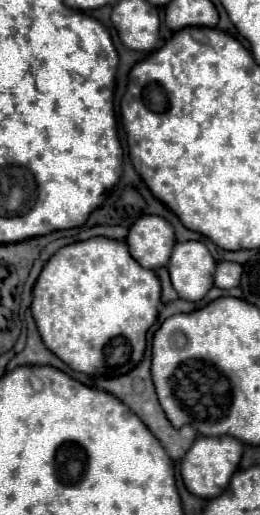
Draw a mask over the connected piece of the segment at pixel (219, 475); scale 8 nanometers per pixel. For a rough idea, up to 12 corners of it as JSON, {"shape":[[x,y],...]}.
{"shape":[[197,437],[181,461],[189,493],[213,499],[238,469],[243,443]]}

